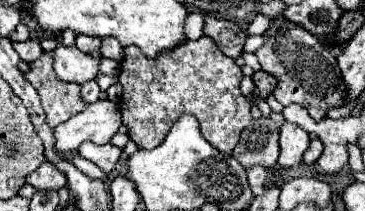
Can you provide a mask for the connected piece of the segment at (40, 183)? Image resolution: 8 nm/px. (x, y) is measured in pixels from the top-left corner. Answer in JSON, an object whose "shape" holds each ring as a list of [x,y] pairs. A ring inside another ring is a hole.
{"shape":[[[44,161],[34,173],[30,173],[26,181],[36,191],[58,191],[66,185],[66,177],[56,167],[52,167],[48,161]]]}

